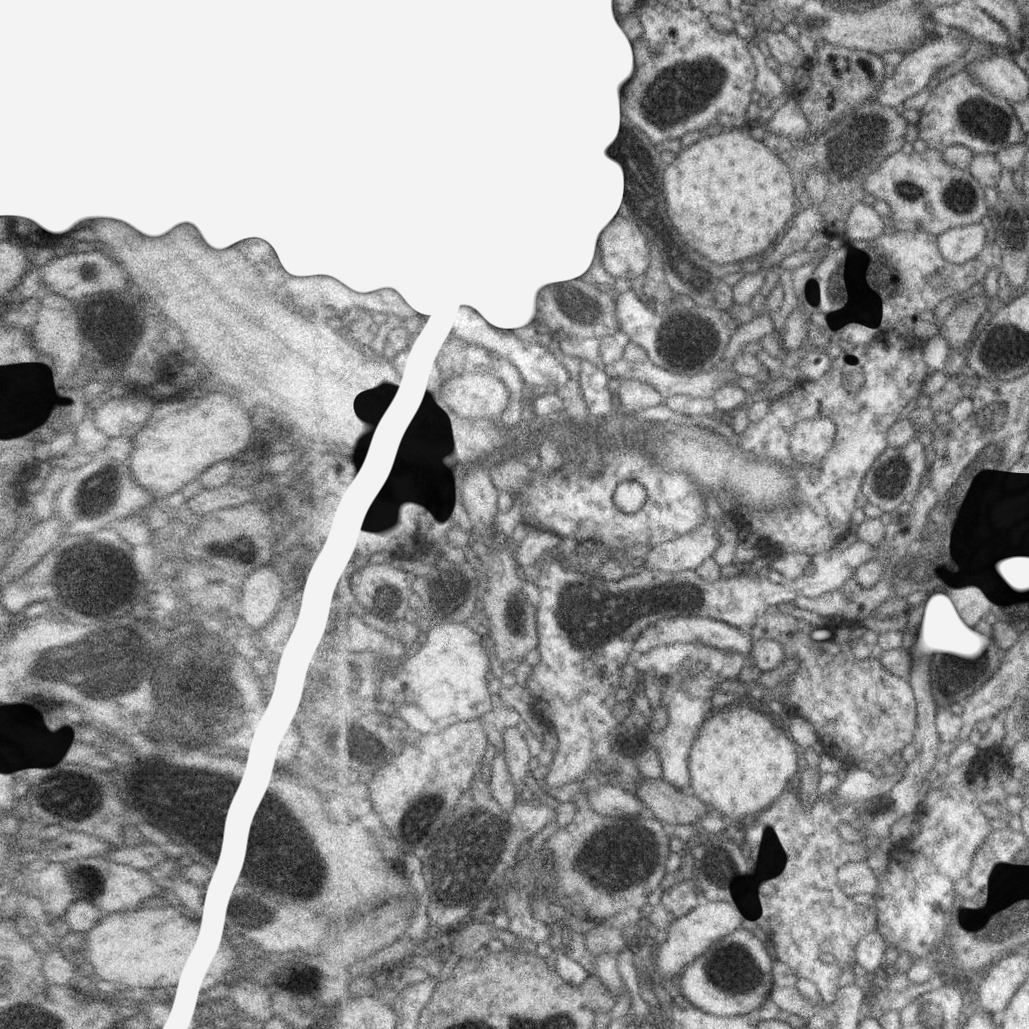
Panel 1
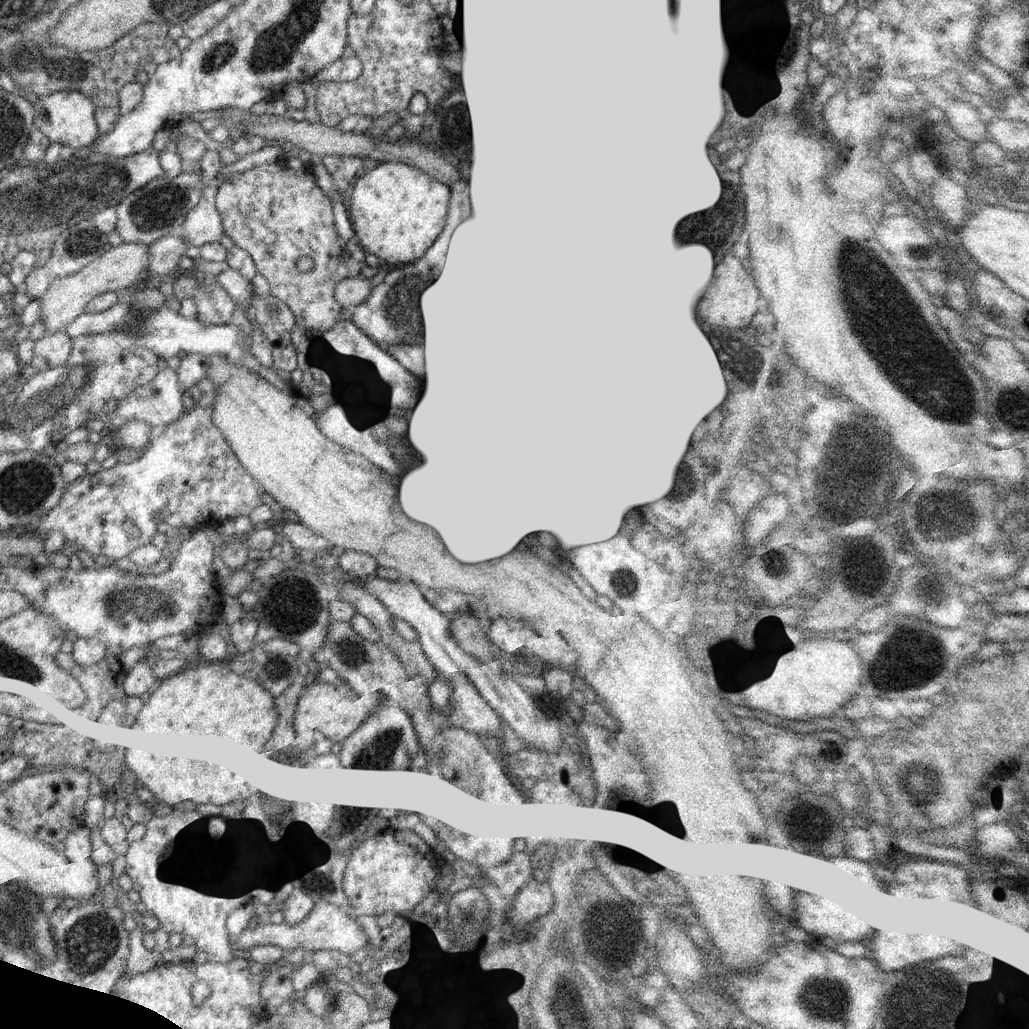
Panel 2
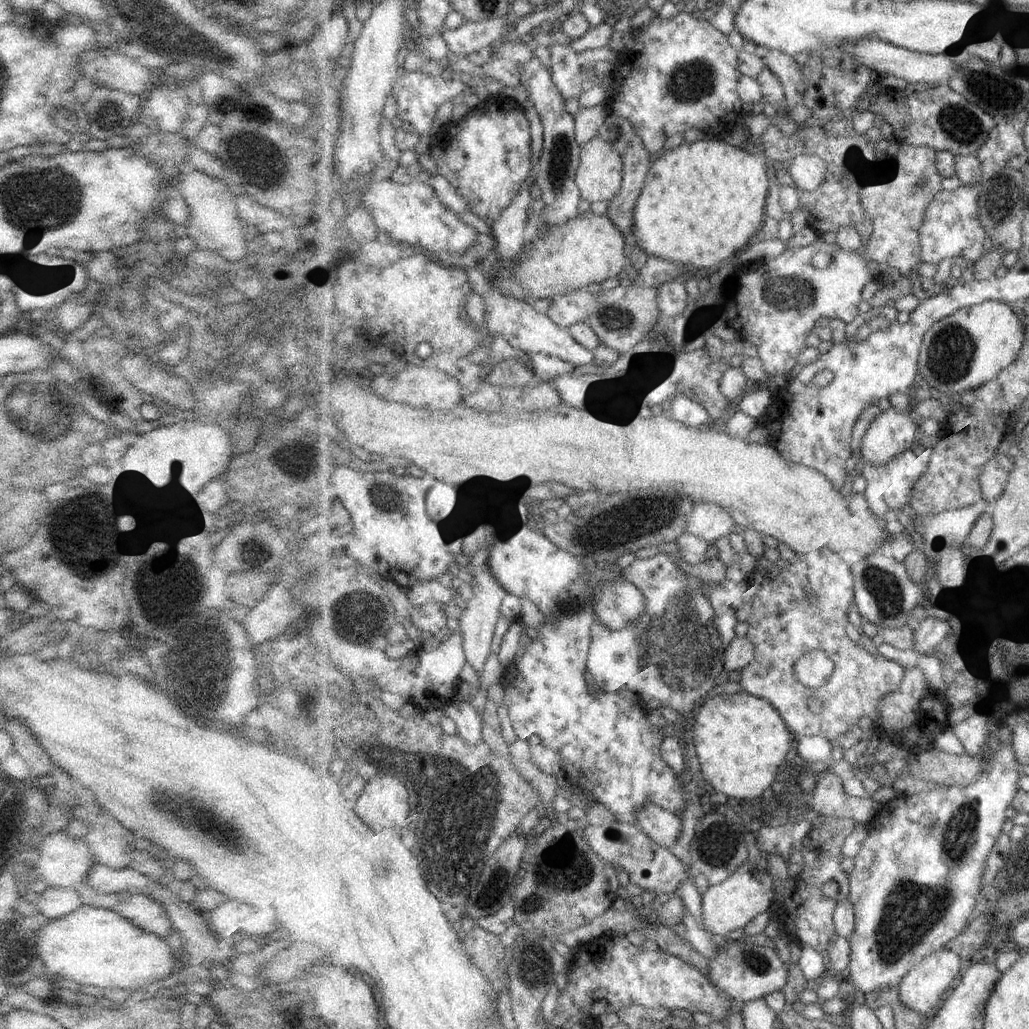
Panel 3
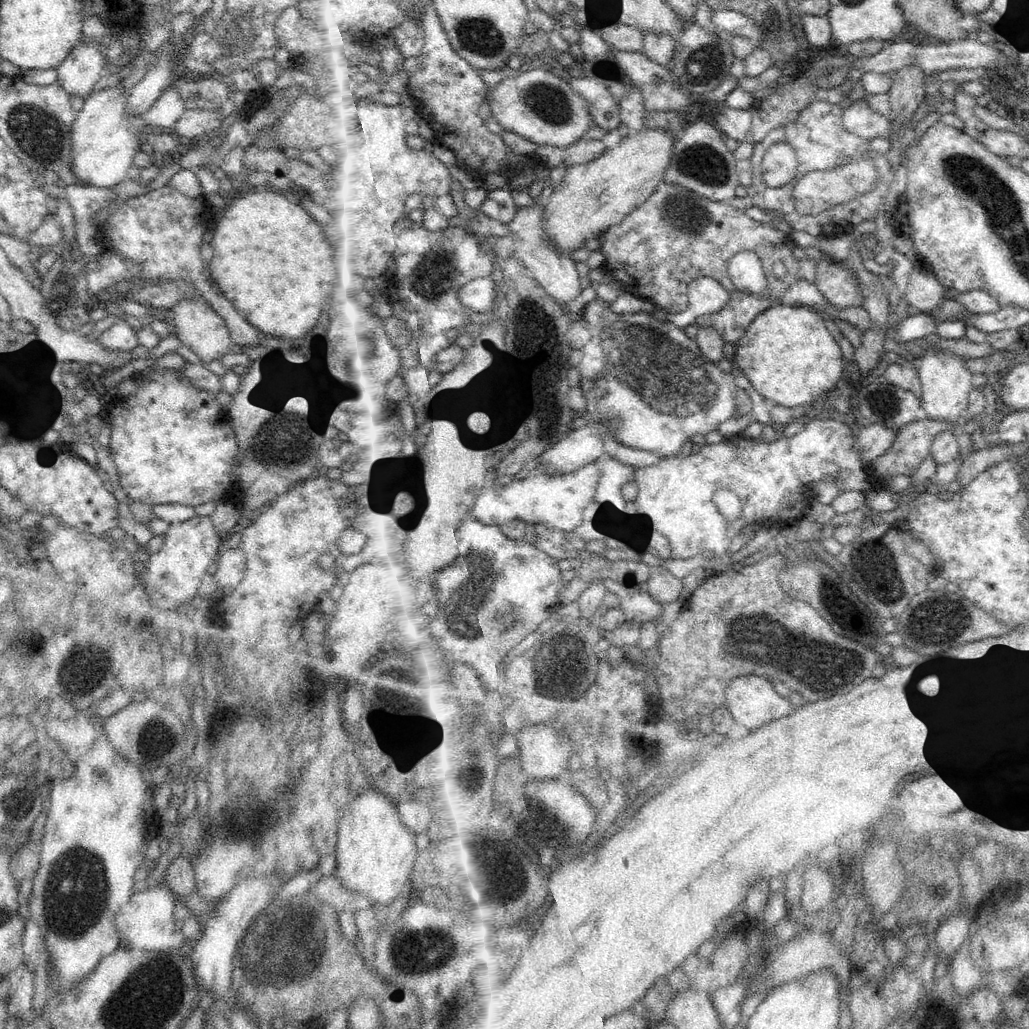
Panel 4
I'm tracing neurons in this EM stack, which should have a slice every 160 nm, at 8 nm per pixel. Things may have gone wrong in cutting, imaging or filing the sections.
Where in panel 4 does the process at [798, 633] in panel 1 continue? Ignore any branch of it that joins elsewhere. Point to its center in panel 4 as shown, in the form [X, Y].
[672, 238]

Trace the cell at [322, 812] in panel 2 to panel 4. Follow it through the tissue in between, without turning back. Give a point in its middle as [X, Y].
[199, 327]

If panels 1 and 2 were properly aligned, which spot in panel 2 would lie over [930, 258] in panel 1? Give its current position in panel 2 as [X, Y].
[40, 602]

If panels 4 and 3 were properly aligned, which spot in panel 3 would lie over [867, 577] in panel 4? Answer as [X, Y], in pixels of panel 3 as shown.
[548, 874]

